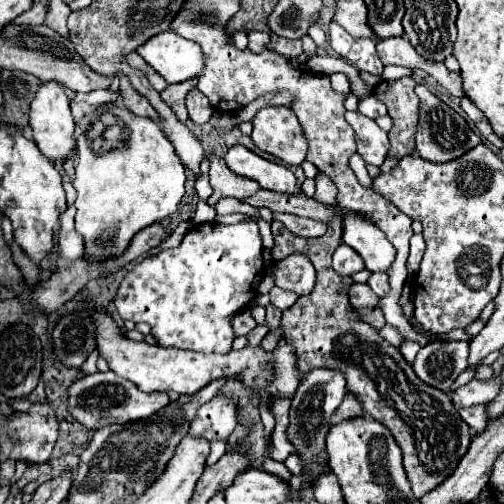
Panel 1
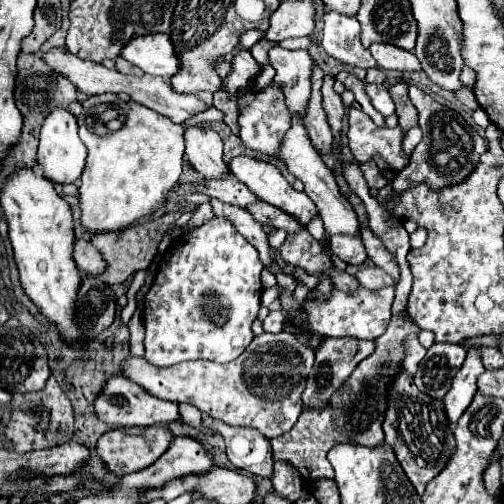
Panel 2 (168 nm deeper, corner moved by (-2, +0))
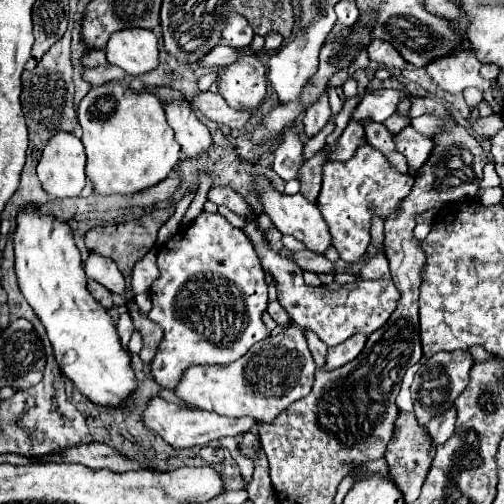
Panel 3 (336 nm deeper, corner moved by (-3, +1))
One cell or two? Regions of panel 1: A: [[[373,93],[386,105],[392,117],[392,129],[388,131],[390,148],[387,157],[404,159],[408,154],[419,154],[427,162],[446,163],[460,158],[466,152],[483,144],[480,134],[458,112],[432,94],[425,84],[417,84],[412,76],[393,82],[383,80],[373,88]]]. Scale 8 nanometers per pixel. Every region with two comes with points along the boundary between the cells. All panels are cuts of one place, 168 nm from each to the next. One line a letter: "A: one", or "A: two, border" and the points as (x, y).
A: two, border (417, 84), (414, 87), (418, 98), (418, 123), (414, 133), (415, 152)

